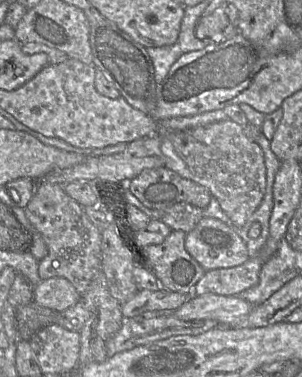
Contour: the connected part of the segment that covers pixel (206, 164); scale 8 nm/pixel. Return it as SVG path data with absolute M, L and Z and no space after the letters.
M230 119L181 131L162 131L158 126L157 135L161 138L164 166L206 187L233 226L243 226L261 203L266 188L264 153L244 134L243 126Z

